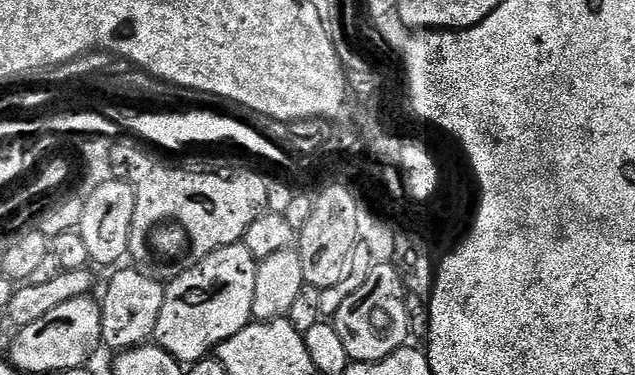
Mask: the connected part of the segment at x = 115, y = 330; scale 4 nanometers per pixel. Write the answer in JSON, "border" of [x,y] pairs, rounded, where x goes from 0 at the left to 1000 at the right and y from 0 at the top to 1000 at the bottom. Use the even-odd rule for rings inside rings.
{"border":[[[209,709],[184,723],[173,747],[169,773],[159,792],[157,885],[161,920],[178,939],[197,936],[227,920],[241,891],[250,827],[255,824],[261,765],[235,736],[225,733]]]}

